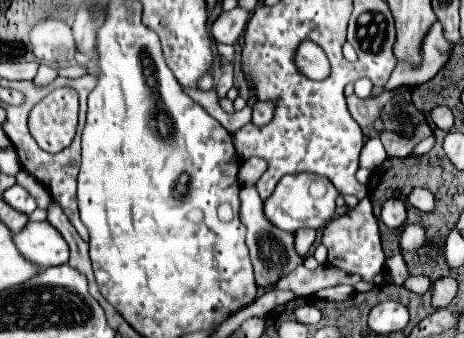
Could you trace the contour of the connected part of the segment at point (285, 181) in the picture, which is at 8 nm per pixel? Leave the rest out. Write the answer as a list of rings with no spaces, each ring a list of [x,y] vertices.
[[[289,174],[283,176],[275,192],[265,200],[267,218],[281,230],[297,232],[299,228],[325,228],[325,224],[335,216],[335,200],[339,192],[325,176],[315,174]]]

